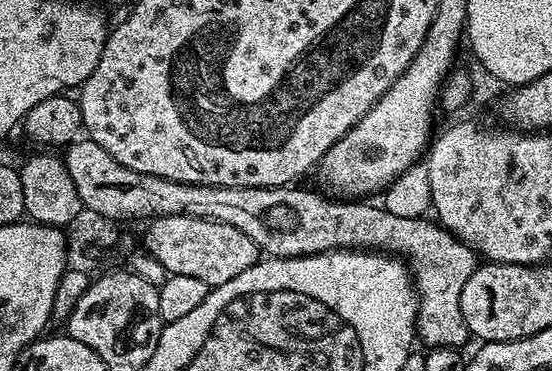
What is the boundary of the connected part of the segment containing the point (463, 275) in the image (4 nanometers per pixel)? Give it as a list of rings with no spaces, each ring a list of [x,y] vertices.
[[[410,218],[414,223],[414,252],[408,258],[408,272],[412,277],[413,287],[416,289],[416,336],[423,340],[427,349],[453,348],[461,349],[465,340],[469,341],[471,335],[466,329],[466,323],[460,310],[460,290],[464,290],[464,282],[472,278],[476,267],[476,253],[474,249],[458,239],[453,233],[446,231],[441,224],[430,218]]]

